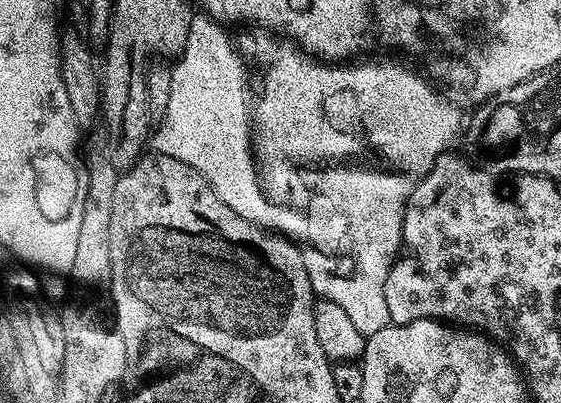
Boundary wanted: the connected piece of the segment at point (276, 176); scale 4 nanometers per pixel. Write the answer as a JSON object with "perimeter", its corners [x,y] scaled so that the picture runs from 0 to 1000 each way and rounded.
{"perimeter":[[[342,40],[337,97],[305,174],[308,216],[301,223],[301,275],[282,303],[278,320],[283,323],[278,330],[275,323],[273,330],[275,377],[323,395],[323,404],[351,422],[374,454],[380,474],[387,474],[394,496],[408,504],[415,524],[422,524],[422,533],[444,543],[453,558],[496,573],[538,613],[547,680],[563,730],[578,747],[602,752],[622,782],[622,794],[636,809],[636,821],[643,821],[652,839],[663,836],[672,821],[679,821],[679,811],[697,804],[693,759],[686,754],[686,692],[711,635],[718,603],[718,546],[729,484],[736,484],[743,454],[750,454],[750,444],[765,434],[779,392],[799,377],[802,360],[797,357],[816,330],[820,337],[818,270],[809,261],[813,253],[795,251],[788,241],[791,233],[759,189],[745,191],[736,174],[724,171],[718,161],[702,161],[697,151],[647,146],[638,156],[585,156],[558,146],[554,134],[542,132],[524,102],[467,67],[447,67],[442,69],[447,72],[442,82],[419,84],[403,82],[398,72],[403,69],[380,42]]]}

